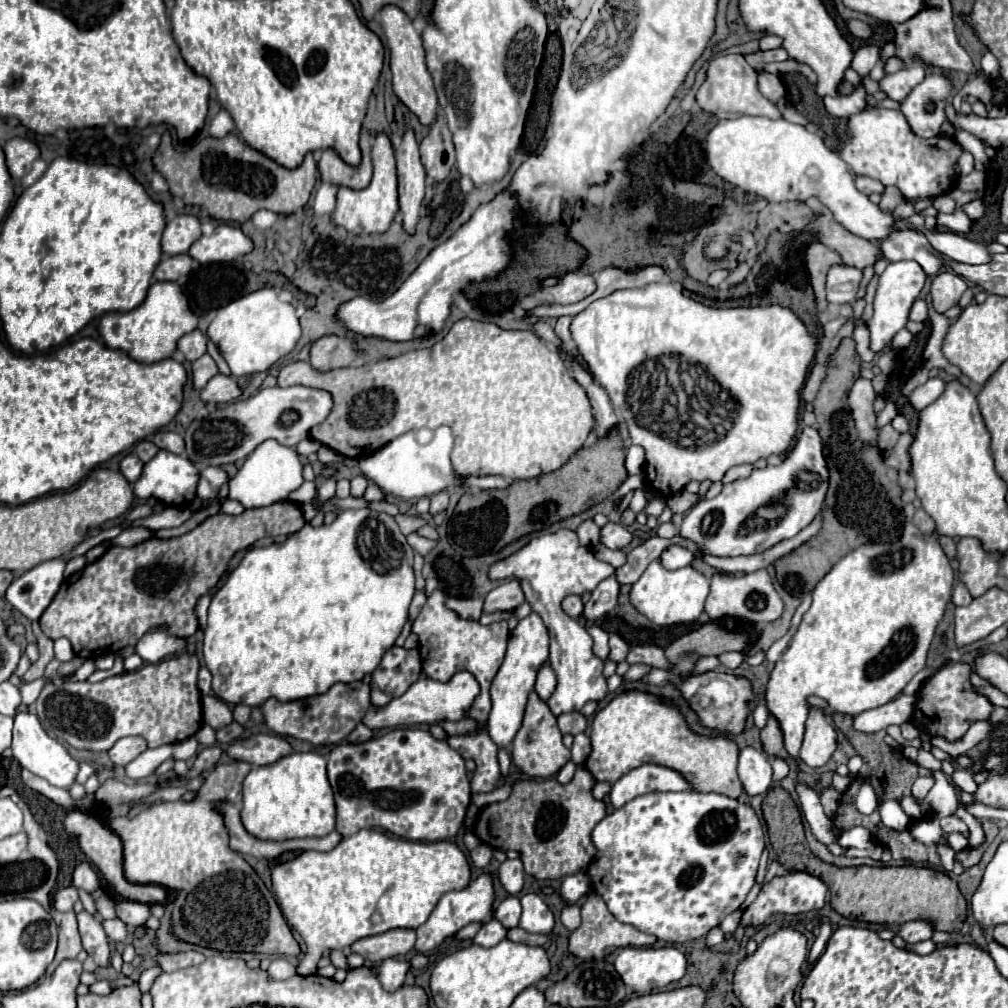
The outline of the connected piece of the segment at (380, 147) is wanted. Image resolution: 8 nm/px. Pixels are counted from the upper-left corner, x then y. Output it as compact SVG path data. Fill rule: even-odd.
M378 134L374 148L372 148L372 162L374 162L374 178L368 188L364 190L350 190L338 188L338 202L332 214L334 222L346 228L350 234L362 232L386 232L398 212L398 186L396 186L396 160L390 138L386 134Z

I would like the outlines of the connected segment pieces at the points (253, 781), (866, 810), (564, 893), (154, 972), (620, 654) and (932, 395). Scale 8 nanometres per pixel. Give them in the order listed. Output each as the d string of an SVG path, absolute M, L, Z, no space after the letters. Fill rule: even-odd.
M294 752L270 766L252 766L242 794L242 824L260 840L322 838L334 830L336 808L326 776L326 758L317 752Z
M863 784L856 797L855 804L862 814L872 814L878 805L878 798L870 784Z
M578 872L574 876L564 878L560 888L560 898L564 904L576 904L588 892L590 892L590 878L586 872Z
M154 966L154 968L150 968L150 970L146 970L146 972L142 972L142 974L140 974L138 986L140 986L140 992L142 992L142 994L146 994L146 992L150 990L150 986L152 986L154 978L156 978L160 972L162 972L162 970L160 970L158 966Z
M612 634L610 636L610 654L608 654L608 660L610 662L620 662L626 658L628 654L628 644L618 636L618 634Z
M930 378L926 384L922 384L920 388L916 388L912 394L910 394L910 402L916 410L922 410L926 408L928 404L932 404L940 394L942 394L942 388L946 388L946 382L942 378Z

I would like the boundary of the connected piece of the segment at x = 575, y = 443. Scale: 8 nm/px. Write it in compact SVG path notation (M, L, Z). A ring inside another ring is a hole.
M464 318L464 320L458 320L450 332L440 340L436 342L432 348L424 348L424 350L414 350L414 352L406 352L406 354L400 354L396 358L390 358L390 360L380 360L376 364L370 364L370 366L362 366L362 368L340 368L340 370L332 370L328 374L318 374L310 368L308 362L292 362L288 366L282 368L282 372L278 374L278 384L280 386L308 386L308 388L322 388L326 392L332 394L332 400L334 400L334 406L332 406L332 412L330 416L326 418L326 422L314 426L310 430L310 436L314 440L318 440L320 444L326 444L330 446L332 450L336 450L338 454L346 456L346 458L364 458L364 456L372 456L378 448L382 448L384 444L388 444L390 440L398 438L400 434L412 430L412 428L422 428L422 426L428 426L428 428L436 428L440 424L446 424L452 428L452 434L454 434L454 448L452 448L452 466L458 474L464 474L464 476L488 476L488 474L498 474L498 476L504 476L508 480L530 480L530 478L536 478L536 476L542 476L542 474L548 474L548 472L554 472L558 470L560 466L564 466L572 454L576 454L582 444L586 442L592 426L594 426L594 416L592 416L592 406L590 406L590 400L586 396L586 392L582 392L582 386L570 376L568 372L568 378L566 378L566 364L564 364L564 358L560 356L560 352L556 350L550 350L534 332L518 332L518 330L502 330L498 328L496 324L486 324L486 322L476 322L476 320L470 320L470 318Z

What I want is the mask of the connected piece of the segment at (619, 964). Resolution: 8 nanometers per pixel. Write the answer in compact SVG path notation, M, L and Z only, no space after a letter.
M664 946L664 948L627 947L618 954L614 966L616 966L616 972L620 974L622 982L628 988L632 988L636 994L652 994L684 976L686 958L674 946Z

